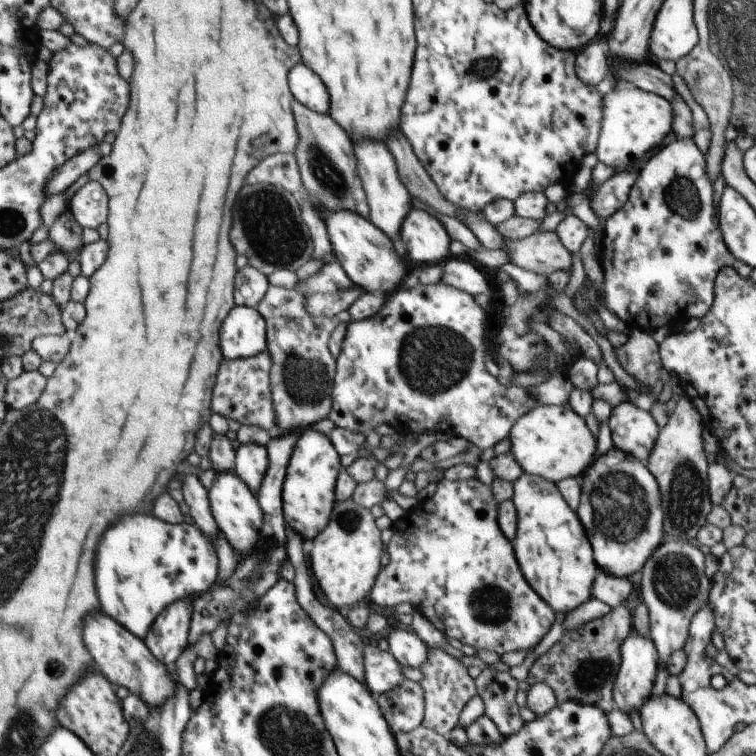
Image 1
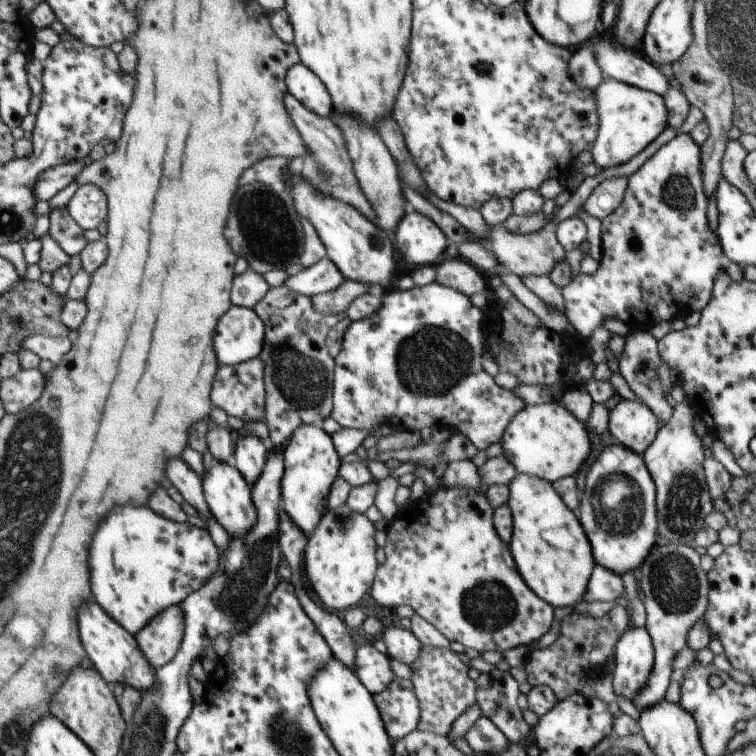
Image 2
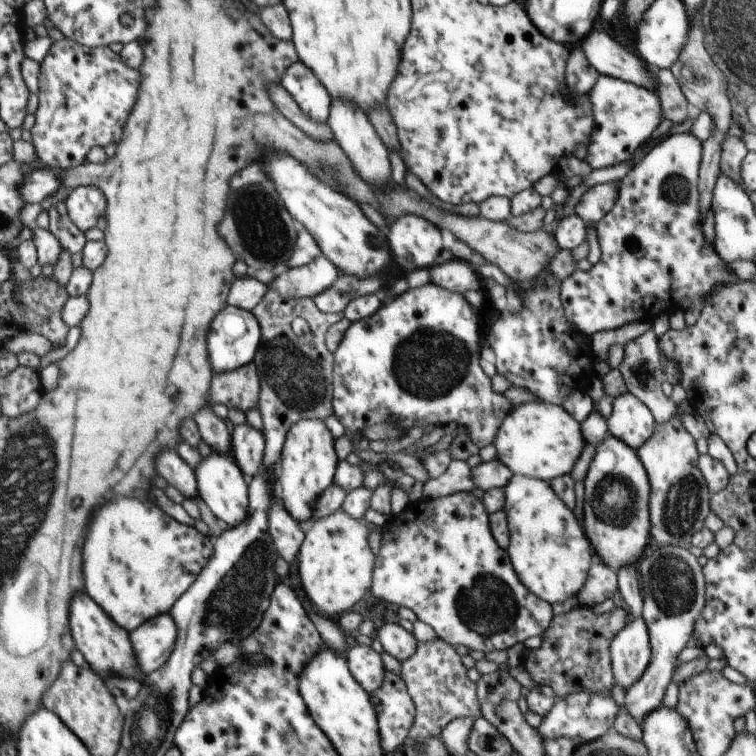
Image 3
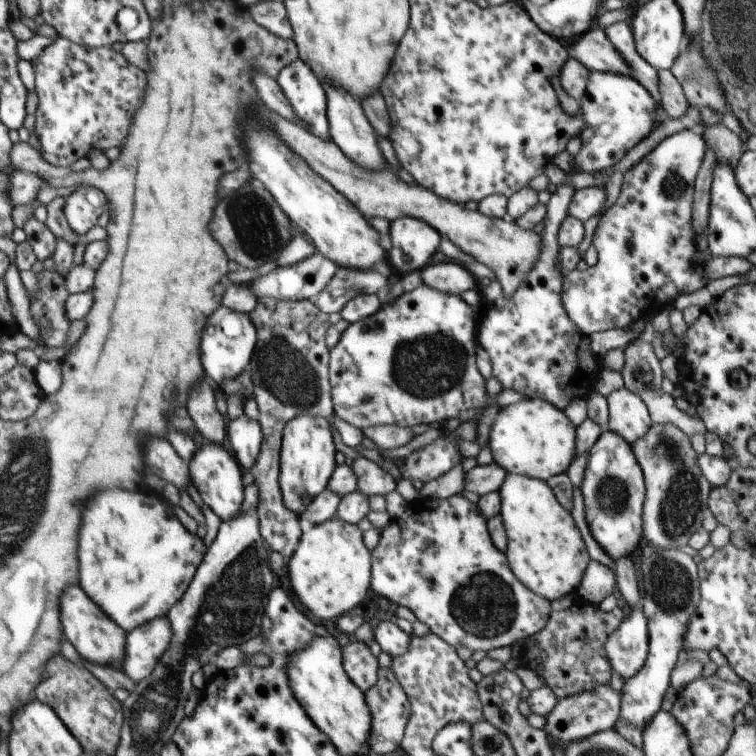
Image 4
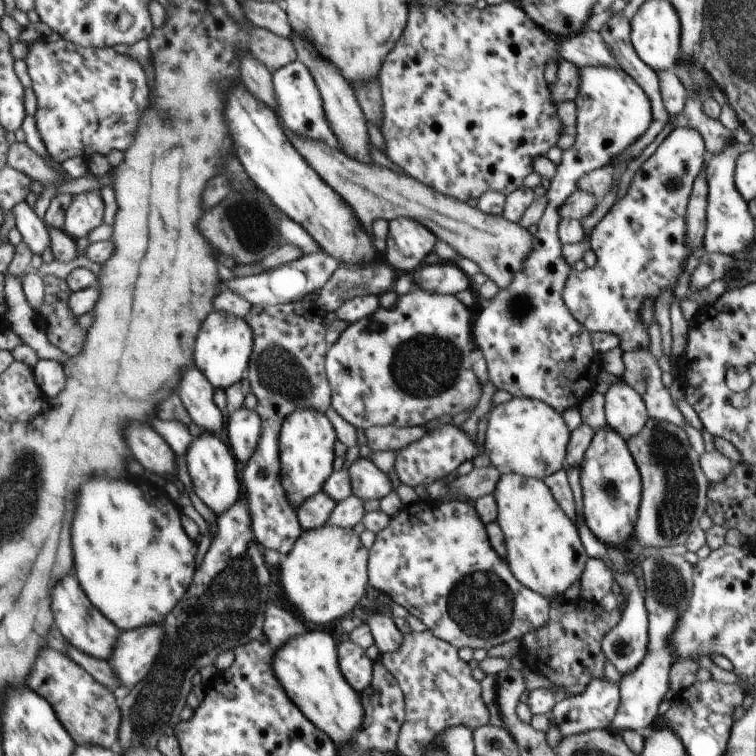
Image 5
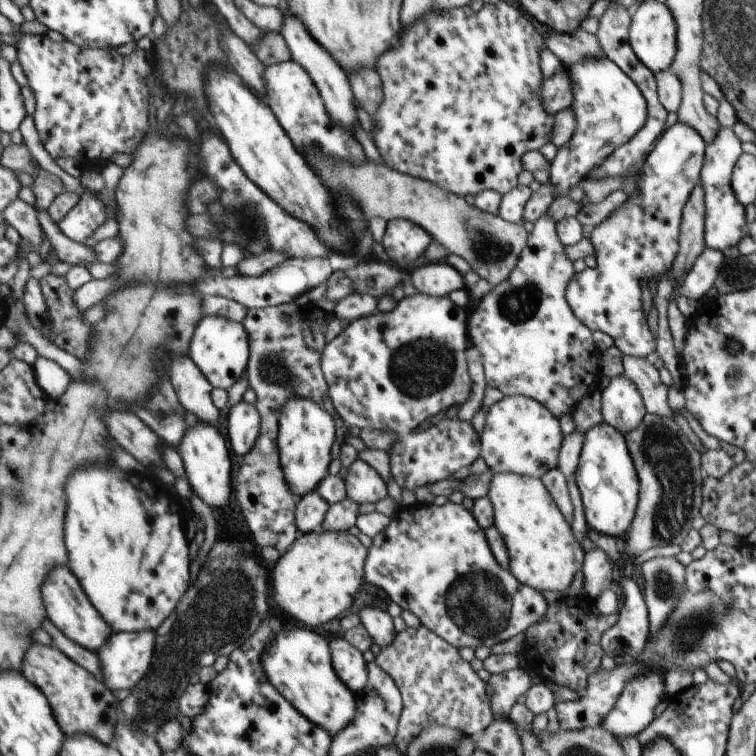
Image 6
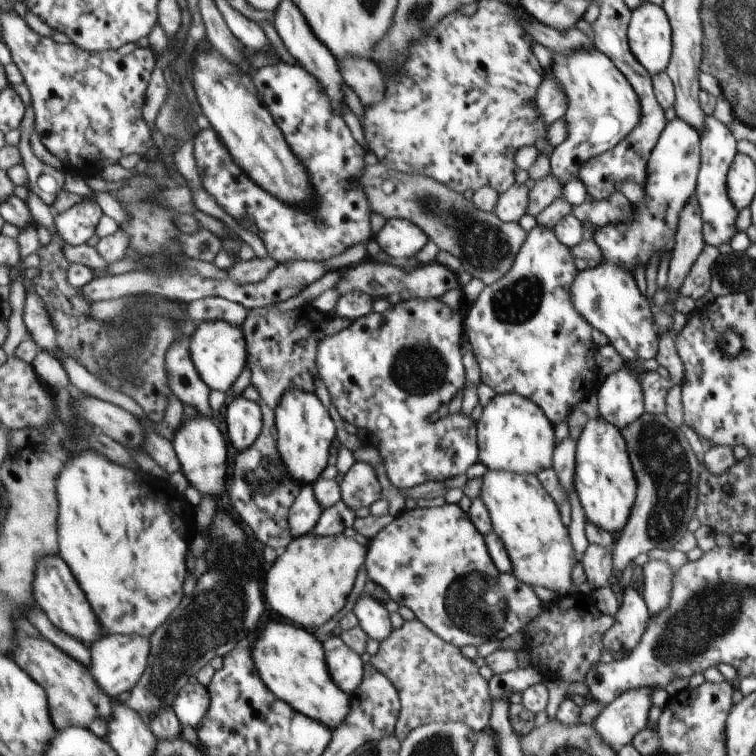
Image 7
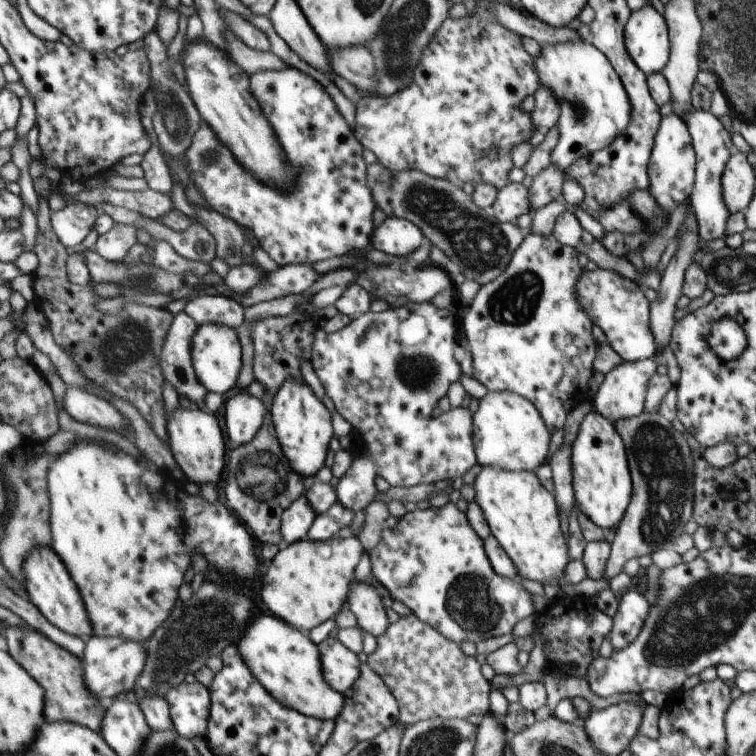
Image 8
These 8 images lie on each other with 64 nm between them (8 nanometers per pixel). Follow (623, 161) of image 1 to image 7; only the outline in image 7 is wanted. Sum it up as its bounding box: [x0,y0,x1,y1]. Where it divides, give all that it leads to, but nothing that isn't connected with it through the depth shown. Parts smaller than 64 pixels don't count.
[466,47,642,425]

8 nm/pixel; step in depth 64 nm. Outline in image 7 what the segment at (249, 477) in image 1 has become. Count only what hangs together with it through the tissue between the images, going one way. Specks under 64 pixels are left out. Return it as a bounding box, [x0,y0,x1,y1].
[227,396,265,453]

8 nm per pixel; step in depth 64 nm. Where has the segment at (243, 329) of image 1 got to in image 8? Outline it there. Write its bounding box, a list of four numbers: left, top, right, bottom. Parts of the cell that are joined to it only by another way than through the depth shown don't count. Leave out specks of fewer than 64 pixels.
[193,324,244,396]

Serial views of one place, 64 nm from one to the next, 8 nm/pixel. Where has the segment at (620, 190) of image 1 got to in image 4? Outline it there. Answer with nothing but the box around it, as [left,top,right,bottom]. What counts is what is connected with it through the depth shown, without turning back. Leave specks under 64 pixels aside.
[569,186,607,222]

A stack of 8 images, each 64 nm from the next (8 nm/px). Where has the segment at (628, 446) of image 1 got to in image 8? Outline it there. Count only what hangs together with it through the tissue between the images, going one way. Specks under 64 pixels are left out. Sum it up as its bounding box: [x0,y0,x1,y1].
[592,358,658,423]

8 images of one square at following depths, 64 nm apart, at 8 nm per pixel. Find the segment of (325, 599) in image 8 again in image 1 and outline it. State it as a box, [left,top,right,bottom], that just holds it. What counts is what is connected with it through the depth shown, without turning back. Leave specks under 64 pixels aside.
[308,497,382,611]

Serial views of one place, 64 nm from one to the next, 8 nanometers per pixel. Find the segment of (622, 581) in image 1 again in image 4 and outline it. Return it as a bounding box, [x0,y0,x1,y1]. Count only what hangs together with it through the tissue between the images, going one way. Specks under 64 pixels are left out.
[577,560,616,606]

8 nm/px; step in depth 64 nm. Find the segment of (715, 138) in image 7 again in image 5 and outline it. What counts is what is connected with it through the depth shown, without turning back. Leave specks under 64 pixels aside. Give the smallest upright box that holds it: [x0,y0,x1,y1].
[703,139,755,255]

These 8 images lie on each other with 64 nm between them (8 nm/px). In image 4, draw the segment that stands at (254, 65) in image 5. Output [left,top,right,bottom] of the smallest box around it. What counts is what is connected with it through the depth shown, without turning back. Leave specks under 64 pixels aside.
[254,72,299,125]

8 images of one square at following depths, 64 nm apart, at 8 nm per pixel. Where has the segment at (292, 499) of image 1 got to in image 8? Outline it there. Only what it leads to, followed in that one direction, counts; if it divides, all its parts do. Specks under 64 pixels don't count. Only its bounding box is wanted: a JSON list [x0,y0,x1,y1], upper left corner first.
[268,378,332,479]

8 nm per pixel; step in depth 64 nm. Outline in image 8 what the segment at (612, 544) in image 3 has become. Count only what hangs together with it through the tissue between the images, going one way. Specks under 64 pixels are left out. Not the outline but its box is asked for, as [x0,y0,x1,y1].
[571,410,632,532]

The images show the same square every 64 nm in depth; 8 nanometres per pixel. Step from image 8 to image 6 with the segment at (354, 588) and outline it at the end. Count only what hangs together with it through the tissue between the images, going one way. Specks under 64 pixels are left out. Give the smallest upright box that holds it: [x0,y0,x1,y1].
[358,607,397,648]

